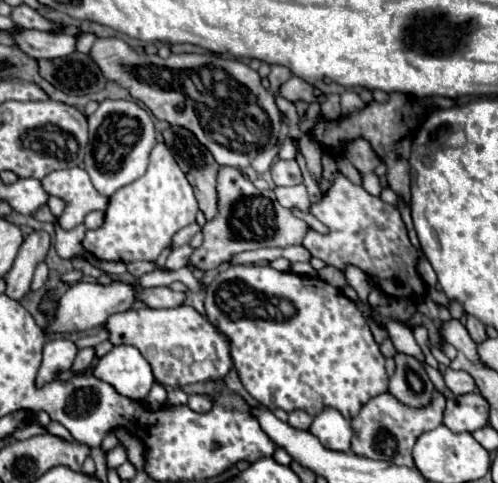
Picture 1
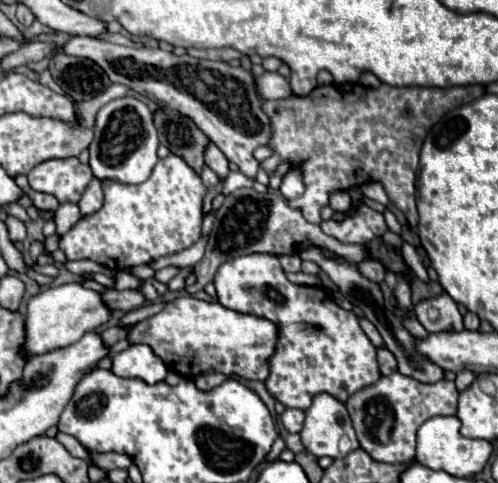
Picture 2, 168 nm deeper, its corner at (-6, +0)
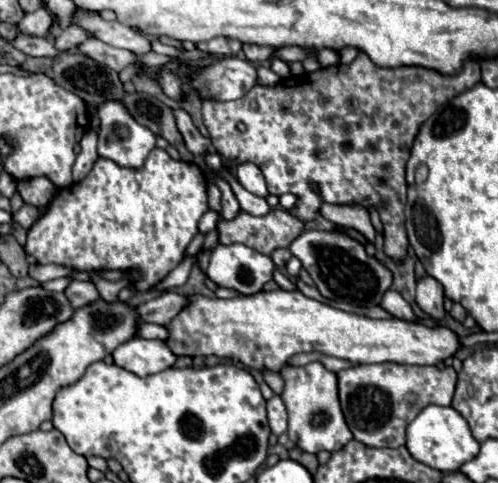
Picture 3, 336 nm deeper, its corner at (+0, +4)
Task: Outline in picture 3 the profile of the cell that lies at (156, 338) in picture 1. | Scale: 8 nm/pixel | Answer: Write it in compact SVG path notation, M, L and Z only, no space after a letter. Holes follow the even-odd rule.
M259 292L257 296L235 296L227 300L207 298L199 294L187 296L187 306L165 326L169 330L167 346L175 356L217 356L233 362L241 362L241 366L257 372L281 372L287 358L299 352L323 352L329 356L337 356L343 360L359 362L359 364L377 364L377 362L397 362L397 364L417 364L417 366L437 366L447 358L453 358L461 348L459 336L447 326L423 326L415 322L405 322L399 318L391 320L373 320L359 314L349 314L339 308L327 306L323 302L311 300L301 292Z

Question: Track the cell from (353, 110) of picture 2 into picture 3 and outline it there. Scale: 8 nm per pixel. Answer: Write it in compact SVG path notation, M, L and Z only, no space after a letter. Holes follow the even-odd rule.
M363 52L349 66L335 64L321 68L311 74L291 76L281 80L277 86L251 88L243 98L233 102L203 100L203 120L209 130L211 142L217 152L241 164L245 160L257 164L267 180L271 194L281 196L285 192L297 196L297 204L289 210L303 222L315 220L323 202L331 204L375 204L383 222L385 246L389 246L389 258L399 260L407 254L407 232L405 232L405 202L407 182L405 164L411 154L411 146L421 124L443 104L473 88L481 82L481 66L477 60L467 60L457 76L443 76L435 70L407 66L407 68L379 68ZM255 104L255 108L253 108ZM245 124L245 132L239 128ZM317 184L317 190L311 188Z

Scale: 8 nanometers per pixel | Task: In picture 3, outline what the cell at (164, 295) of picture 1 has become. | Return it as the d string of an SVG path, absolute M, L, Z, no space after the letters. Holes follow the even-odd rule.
M73 280L67 288L65 294L69 296L73 308L83 308L87 304L93 304L97 300L101 300L97 288L91 282L81 282L81 280Z

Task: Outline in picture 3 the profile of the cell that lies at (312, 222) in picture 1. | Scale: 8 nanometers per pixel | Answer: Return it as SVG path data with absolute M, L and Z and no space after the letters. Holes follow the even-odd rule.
M427 276L417 282L417 298L415 300L417 300L419 308L425 314L429 314L431 318L443 320L447 316L445 306L443 306L443 288L435 278Z

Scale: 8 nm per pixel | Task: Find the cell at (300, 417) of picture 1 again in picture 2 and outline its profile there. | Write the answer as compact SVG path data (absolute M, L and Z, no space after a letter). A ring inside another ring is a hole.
M285 408L285 412L281 414L281 422L283 422L283 426L289 434L299 434L301 432L303 418L305 418L305 414L299 408Z

